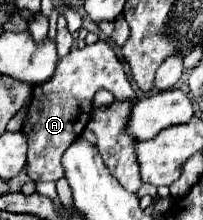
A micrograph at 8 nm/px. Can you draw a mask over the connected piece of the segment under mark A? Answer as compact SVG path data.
M102 40L92 46L84 46L82 50L72 48L66 58L58 60L54 76L44 84L34 86L34 100L30 104L28 118L22 128L28 138L28 176L34 182L56 182L64 176L60 164L62 152L74 142L74 138L82 134L92 112L92 96L98 90L110 90L116 100L136 98L114 48Z

